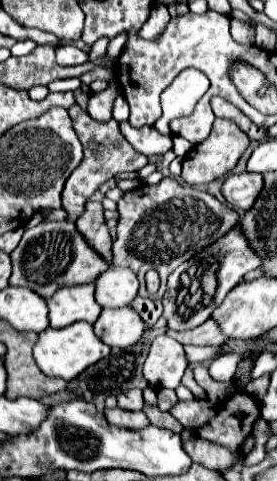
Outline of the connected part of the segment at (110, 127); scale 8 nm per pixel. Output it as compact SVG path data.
M77 104L69 110L71 120L73 120L73 130L77 132L83 150L85 150L85 158L79 164L79 170L75 170L63 190L63 208L69 212L69 220L75 222L75 218L79 214L83 214L85 202L95 194L95 190L109 178L113 178L117 172L129 172L129 170L141 170L149 158L139 154L119 132L119 124L115 120L109 122L95 122L83 108L79 108Z

